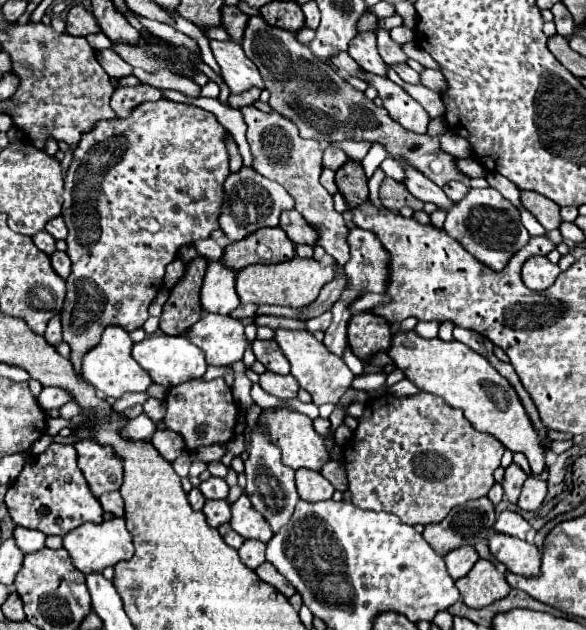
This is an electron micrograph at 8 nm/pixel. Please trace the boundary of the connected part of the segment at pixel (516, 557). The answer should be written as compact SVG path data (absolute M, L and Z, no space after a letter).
M494 529L490 531L488 545L490 545L490 553L500 563L504 563L508 571L518 573L518 575L538 575L540 551L536 545L498 533Z

